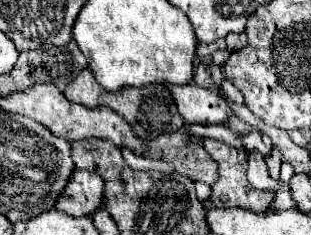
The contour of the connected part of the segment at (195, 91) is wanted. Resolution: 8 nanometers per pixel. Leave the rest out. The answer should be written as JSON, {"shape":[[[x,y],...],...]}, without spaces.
{"shape":[[[193,81],[187,85],[167,85],[167,87],[185,123],[223,125],[225,119],[231,115],[227,101],[219,93],[203,89]]]}

